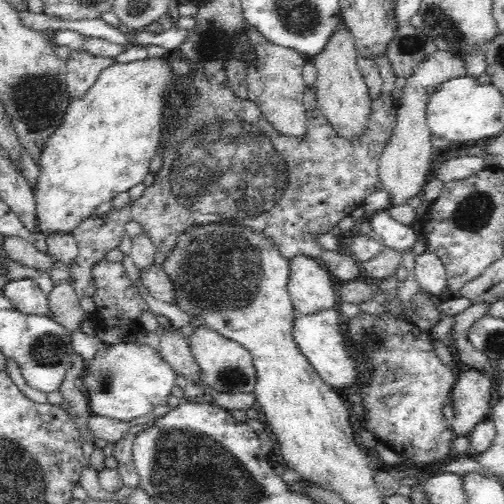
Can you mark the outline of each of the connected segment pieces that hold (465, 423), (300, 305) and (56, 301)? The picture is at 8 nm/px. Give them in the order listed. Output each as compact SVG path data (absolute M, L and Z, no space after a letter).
M479 369L462 372L453 384L450 402L454 418L450 421L455 436L467 437L490 412L492 380Z
M294 256L289 260L288 292L296 313L312 313L318 309L339 309L335 279L320 267L314 257Z
M66 281L56 283L48 293L49 309L54 311L54 320L71 331L80 329L81 322L88 318L82 310L74 287Z

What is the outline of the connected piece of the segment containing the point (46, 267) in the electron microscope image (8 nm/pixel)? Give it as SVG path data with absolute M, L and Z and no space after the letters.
M6 236L4 249L10 255L11 260L20 262L23 266L28 266L33 270L41 272L50 272L50 268L54 268L54 259L47 252L37 249L31 242L27 240Z

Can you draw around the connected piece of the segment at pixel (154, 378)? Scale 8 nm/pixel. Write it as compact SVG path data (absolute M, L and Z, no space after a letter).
M125 339L121 343L97 349L85 377L79 379L88 395L92 415L102 419L120 420L121 423L150 415L155 406L165 403L174 388L176 373L170 364L150 345Z

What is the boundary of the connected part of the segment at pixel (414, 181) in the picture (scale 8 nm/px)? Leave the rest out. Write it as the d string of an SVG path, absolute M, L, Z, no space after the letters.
M434 51L406 80L401 88L402 97L397 103L396 125L388 145L379 159L379 180L384 191L390 195L389 206L401 206L411 197L419 196L429 182L431 170L432 134L425 122L425 109L429 96L436 92L438 86L447 80L466 76L466 62L462 56L448 51Z

